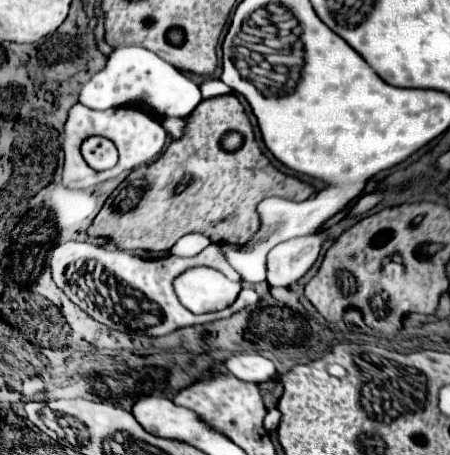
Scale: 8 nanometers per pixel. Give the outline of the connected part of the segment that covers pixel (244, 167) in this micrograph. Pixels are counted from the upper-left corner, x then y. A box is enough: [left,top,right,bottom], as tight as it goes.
[89,95,313,251]

